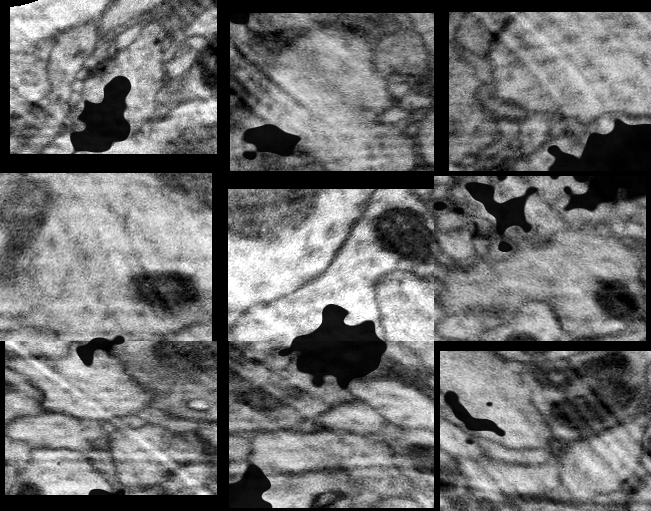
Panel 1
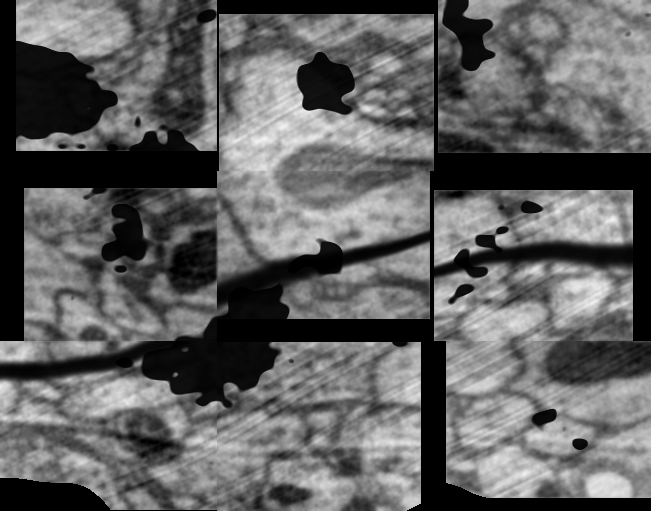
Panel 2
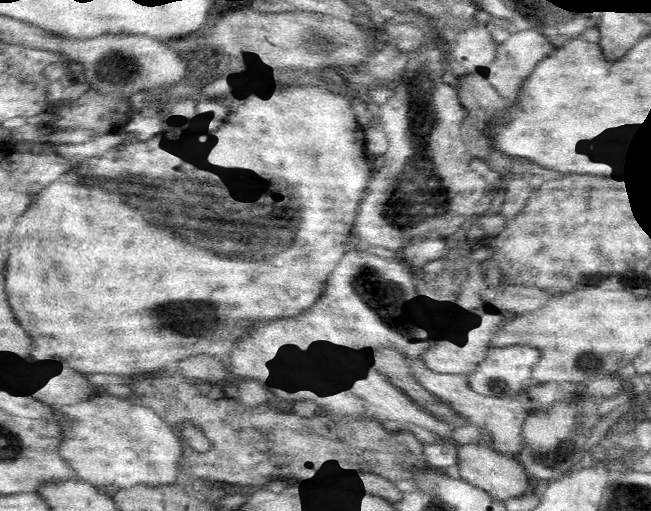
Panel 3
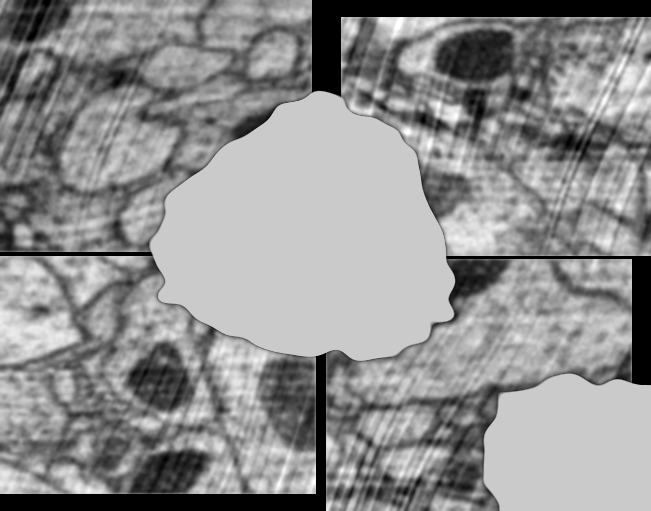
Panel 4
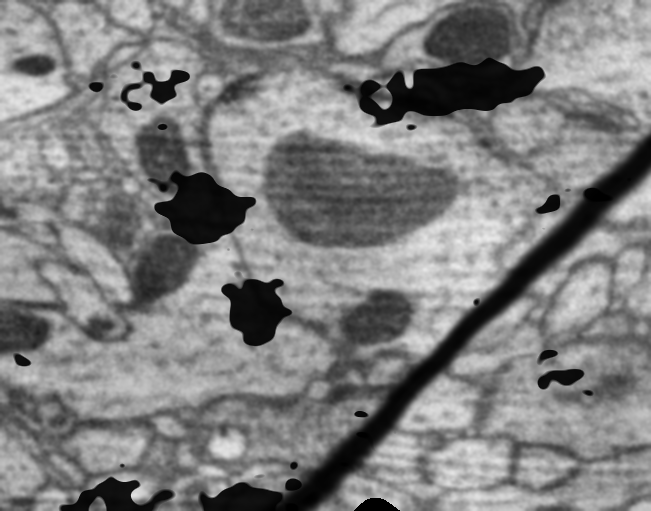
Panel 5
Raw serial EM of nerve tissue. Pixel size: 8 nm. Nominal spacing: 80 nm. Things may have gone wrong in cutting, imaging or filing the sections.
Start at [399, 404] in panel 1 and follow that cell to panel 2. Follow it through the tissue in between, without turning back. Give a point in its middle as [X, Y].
[102, 399]

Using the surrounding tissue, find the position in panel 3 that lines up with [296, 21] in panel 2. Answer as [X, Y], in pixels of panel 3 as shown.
[295, 45]

